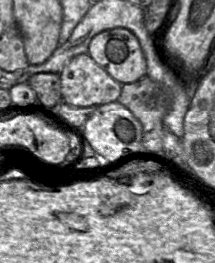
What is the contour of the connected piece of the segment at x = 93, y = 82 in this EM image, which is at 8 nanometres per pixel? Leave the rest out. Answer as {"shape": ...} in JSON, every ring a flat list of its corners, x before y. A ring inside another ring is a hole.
{"shape":[[88,53,72,58,59,76,62,101,74,107,116,102,121,94,122,84,113,79]]}

